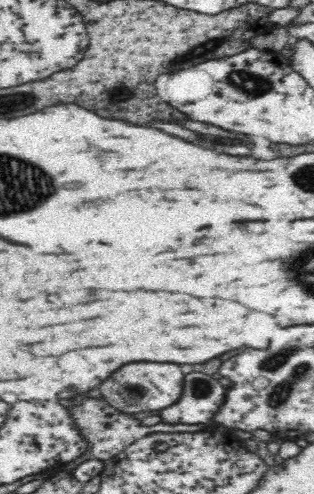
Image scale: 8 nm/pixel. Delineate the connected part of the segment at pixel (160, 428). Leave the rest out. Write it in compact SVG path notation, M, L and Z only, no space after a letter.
M84 400L80 406L74 406L72 410L72 416L78 424L78 428L82 430L84 438L88 440L90 444L90 452L92 452L92 458L96 460L112 460L114 456L118 456L120 452L124 452L128 446L132 446L136 440L142 440L146 436L152 436L152 434L184 434L184 432L202 432L202 430L208 430L210 424L166 424L166 422L158 422L156 426L140 426L136 418L132 418L132 414L122 414L118 412L116 408L112 408L108 402L104 400Z

